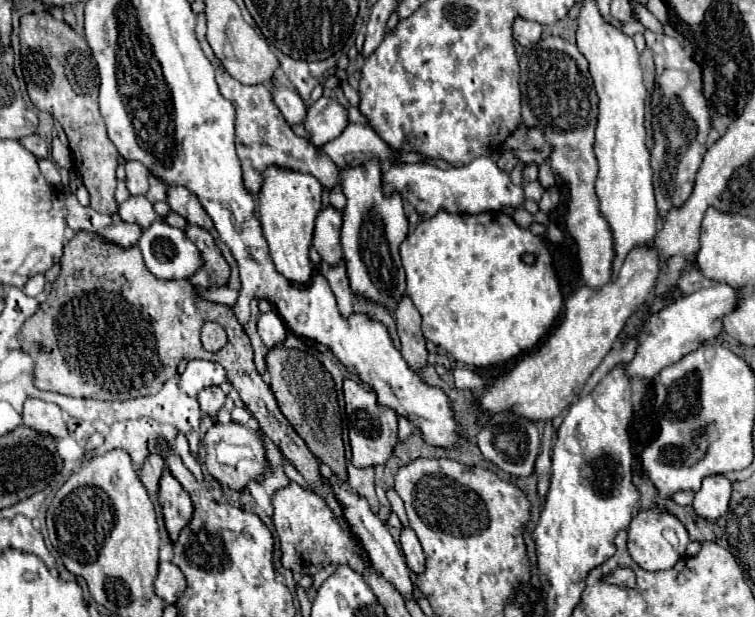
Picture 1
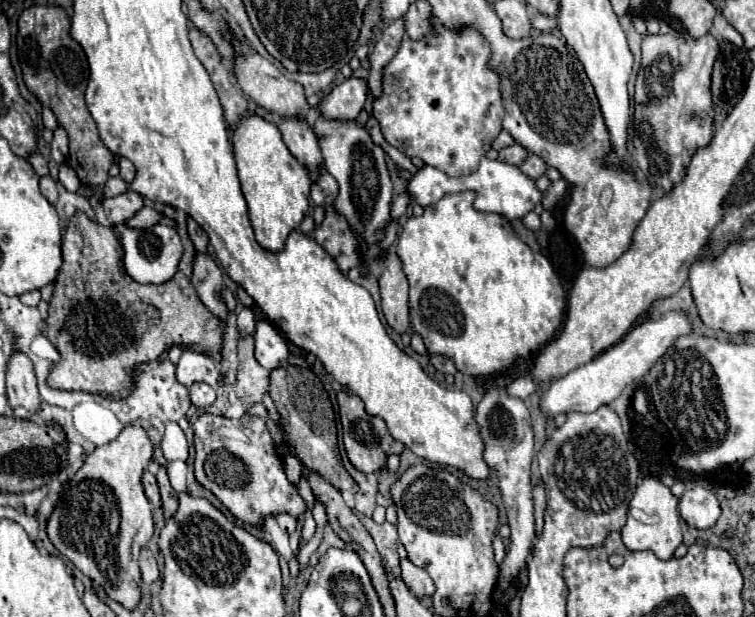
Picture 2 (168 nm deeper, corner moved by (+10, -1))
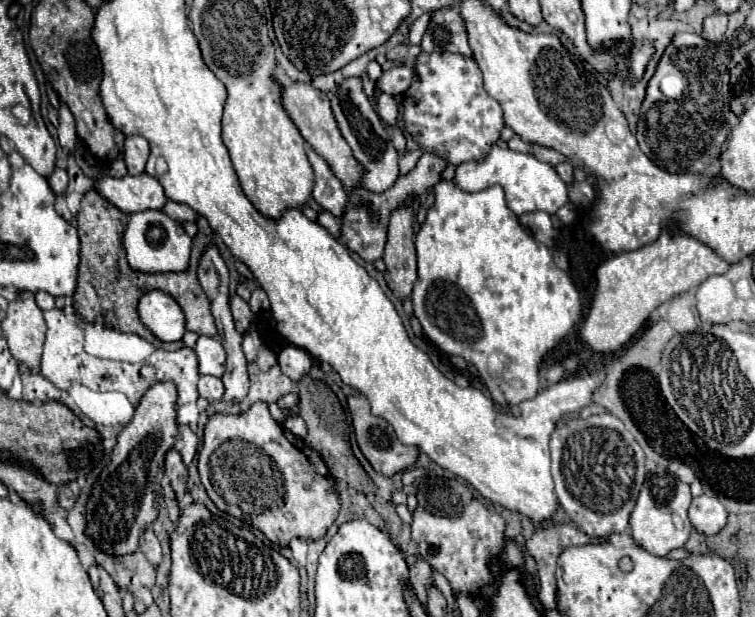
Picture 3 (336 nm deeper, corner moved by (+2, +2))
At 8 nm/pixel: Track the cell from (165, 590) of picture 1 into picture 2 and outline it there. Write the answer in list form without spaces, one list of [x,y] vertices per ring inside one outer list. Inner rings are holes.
[[[143,547],[141,549],[141,557],[139,557],[139,565],[141,565],[141,577],[143,577],[143,583],[151,585],[153,581],[157,581],[159,577],[159,569],[157,569],[157,561],[153,557],[153,553]]]

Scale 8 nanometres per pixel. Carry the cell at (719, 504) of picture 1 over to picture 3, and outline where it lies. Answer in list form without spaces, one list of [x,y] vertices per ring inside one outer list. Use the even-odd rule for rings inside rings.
[[[701,494],[689,506],[689,520],[703,534],[717,534],[727,524],[727,510],[715,496]]]

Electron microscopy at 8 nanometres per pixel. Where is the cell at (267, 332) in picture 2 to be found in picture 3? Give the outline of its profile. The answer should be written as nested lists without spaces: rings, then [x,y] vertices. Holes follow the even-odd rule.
[[[293,344],[281,348],[281,352],[277,354],[277,362],[281,372],[289,376],[293,382],[299,380],[303,374],[307,374],[311,368],[311,356],[303,348],[297,348]]]

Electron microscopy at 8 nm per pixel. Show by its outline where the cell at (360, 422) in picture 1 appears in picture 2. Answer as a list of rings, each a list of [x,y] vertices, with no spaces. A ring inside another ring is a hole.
[[[341,391],[337,395],[337,403],[339,403],[339,417],[343,423],[343,441],[345,441],[345,449],[349,455],[349,461],[353,463],[355,469],[359,469],[361,473],[375,473],[377,469],[383,469],[387,465],[387,457],[393,451],[395,455],[401,455],[403,451],[403,443],[395,441],[385,423],[379,417],[371,417],[365,413],[363,409],[363,401],[347,391]],[[379,455],[381,455],[381,463],[379,463]]]

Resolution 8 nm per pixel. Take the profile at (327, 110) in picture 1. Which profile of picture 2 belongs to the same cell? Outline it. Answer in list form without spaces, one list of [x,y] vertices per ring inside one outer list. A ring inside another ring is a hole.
[[[351,77],[345,83],[333,87],[333,91],[321,99],[321,115],[327,119],[355,119],[367,99],[367,81]]]

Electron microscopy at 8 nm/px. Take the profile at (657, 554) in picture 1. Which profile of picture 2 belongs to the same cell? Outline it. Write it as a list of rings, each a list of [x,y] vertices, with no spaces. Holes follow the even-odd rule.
[[[645,477],[645,479],[639,483],[639,487],[637,487],[637,491],[635,491],[629,507],[643,511],[645,515],[649,515],[649,517],[653,517],[653,519],[657,519],[657,521],[655,521],[655,523],[643,523],[643,521],[637,521],[637,519],[629,513],[629,515],[627,515],[627,523],[625,523],[625,527],[621,529],[623,543],[627,545],[627,549],[631,549],[631,551],[649,549],[649,551],[653,551],[659,559],[671,559],[673,553],[675,553],[675,549],[681,545],[681,539],[683,539],[683,537],[681,537],[677,503],[679,503],[679,501],[677,501],[677,497],[671,493],[671,489],[665,487],[657,477]]]

